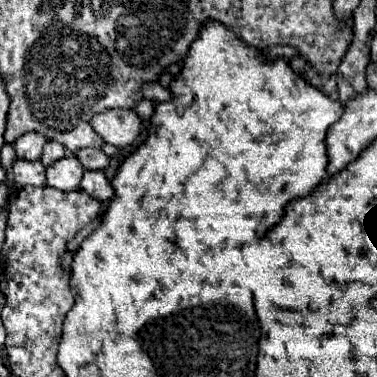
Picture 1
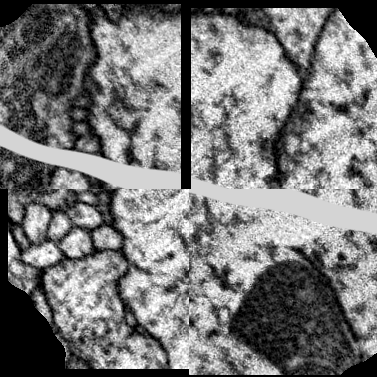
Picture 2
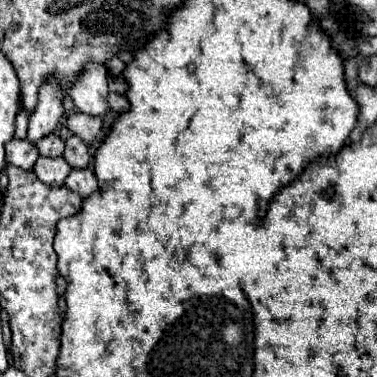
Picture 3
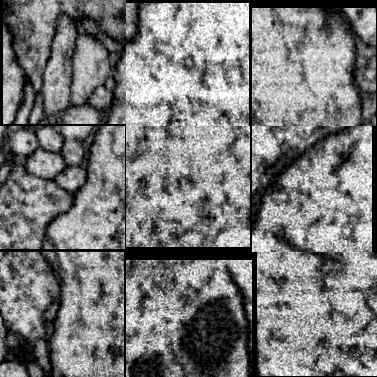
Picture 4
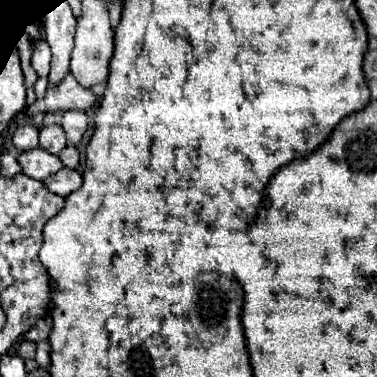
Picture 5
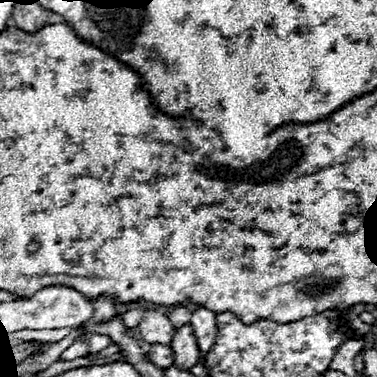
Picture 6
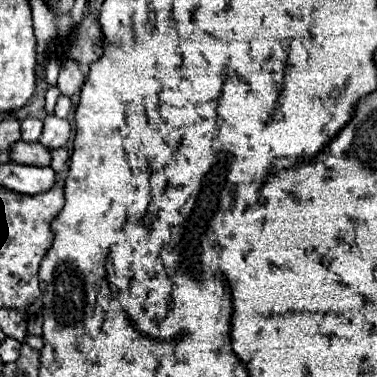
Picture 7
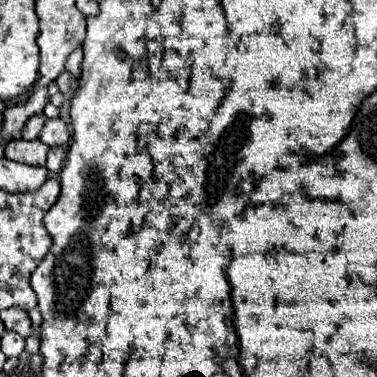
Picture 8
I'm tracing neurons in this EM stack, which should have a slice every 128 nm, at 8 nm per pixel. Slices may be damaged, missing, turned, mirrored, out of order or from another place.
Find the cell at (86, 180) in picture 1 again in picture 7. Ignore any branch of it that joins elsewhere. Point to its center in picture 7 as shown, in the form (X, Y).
(32, 181)

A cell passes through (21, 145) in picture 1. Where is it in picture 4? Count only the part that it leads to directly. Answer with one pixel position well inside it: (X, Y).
(58, 74)

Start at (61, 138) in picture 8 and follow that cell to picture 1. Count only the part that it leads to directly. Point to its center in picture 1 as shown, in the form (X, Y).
(52, 153)

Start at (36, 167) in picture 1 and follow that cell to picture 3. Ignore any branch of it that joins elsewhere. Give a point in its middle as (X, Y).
(20, 153)

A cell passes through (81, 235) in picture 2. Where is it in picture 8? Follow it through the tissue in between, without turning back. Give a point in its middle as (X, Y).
(32, 153)

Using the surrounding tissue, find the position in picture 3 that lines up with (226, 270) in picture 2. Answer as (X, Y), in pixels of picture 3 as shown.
(179, 275)

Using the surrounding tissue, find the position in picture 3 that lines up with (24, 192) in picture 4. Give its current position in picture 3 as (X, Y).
(25, 195)

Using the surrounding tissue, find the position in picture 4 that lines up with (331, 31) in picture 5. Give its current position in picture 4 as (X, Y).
(330, 39)

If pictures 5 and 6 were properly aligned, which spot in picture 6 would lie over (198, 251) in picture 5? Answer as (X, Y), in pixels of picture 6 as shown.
(249, 169)

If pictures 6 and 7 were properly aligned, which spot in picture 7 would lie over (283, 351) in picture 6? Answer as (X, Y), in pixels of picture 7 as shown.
(13, 255)

